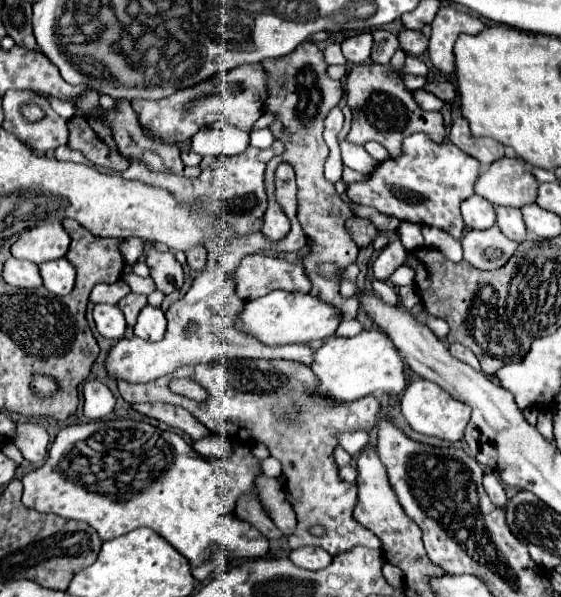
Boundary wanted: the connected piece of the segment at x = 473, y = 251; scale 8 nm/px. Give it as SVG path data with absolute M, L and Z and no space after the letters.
M490 227L486 231L468 231L462 237L466 263L482 271L502 267L512 257L516 247L518 243L504 237L496 227Z

